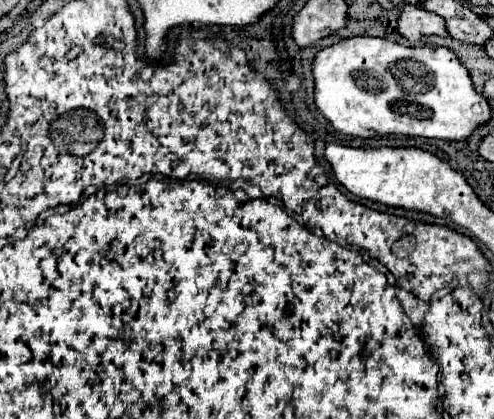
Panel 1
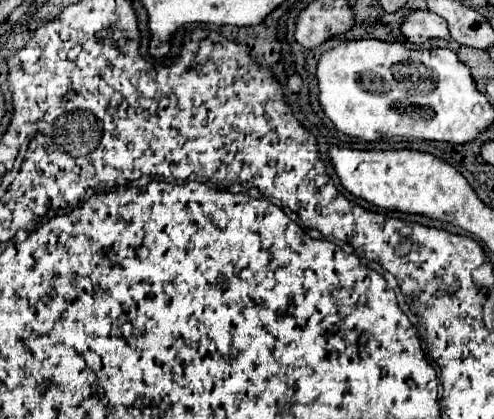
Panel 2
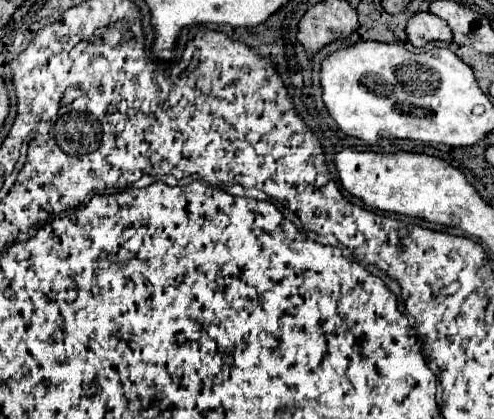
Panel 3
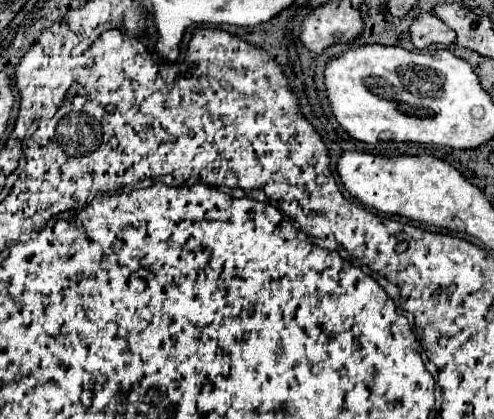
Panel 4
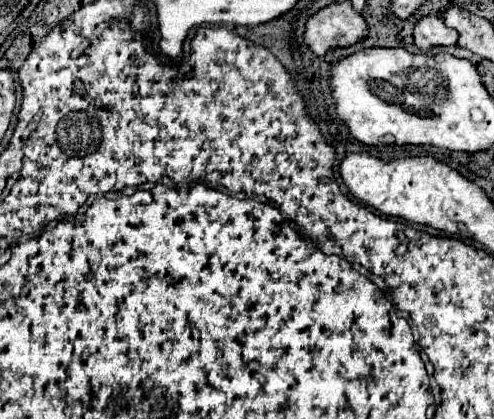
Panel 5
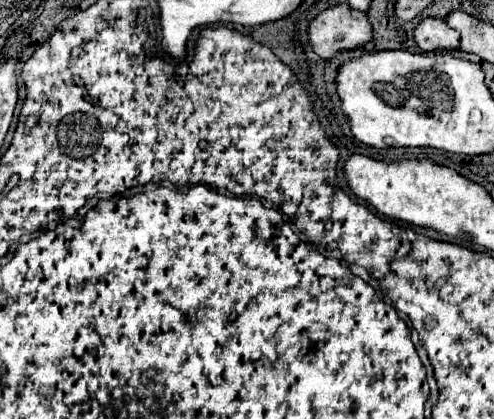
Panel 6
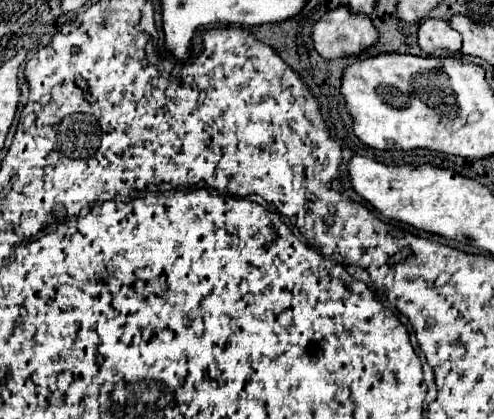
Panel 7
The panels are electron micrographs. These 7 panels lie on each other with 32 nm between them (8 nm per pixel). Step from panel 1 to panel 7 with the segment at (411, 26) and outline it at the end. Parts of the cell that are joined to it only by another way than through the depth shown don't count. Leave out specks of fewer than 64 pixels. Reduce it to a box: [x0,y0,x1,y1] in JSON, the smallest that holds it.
[418,18,462,54]

